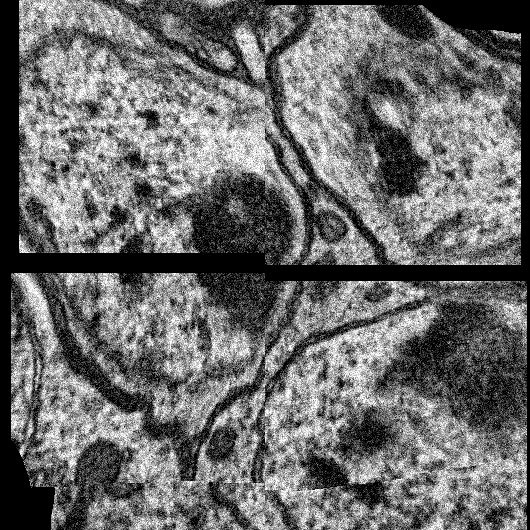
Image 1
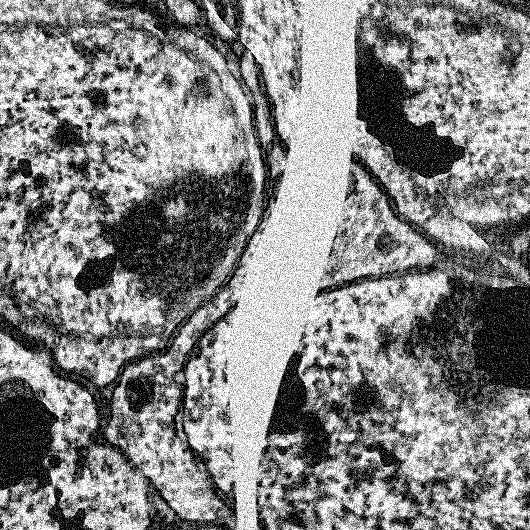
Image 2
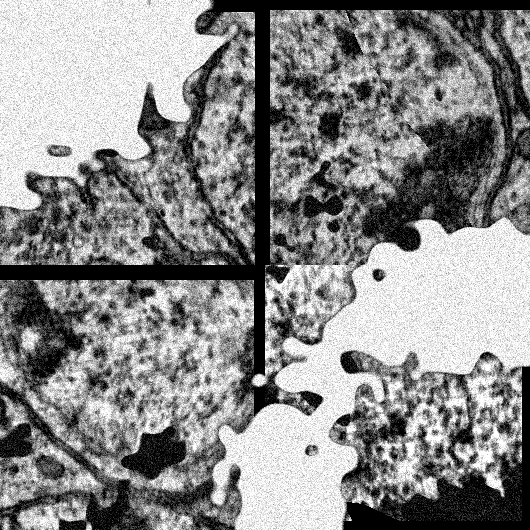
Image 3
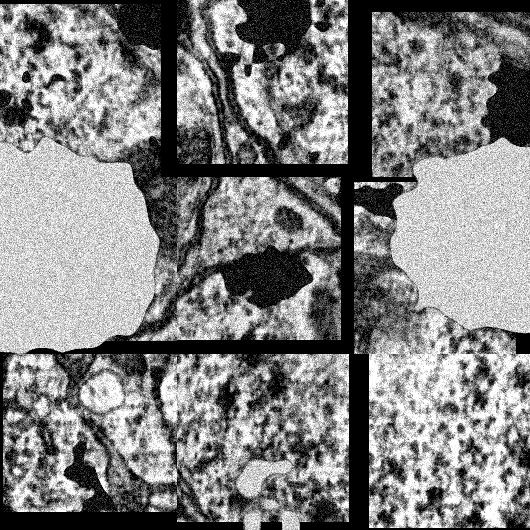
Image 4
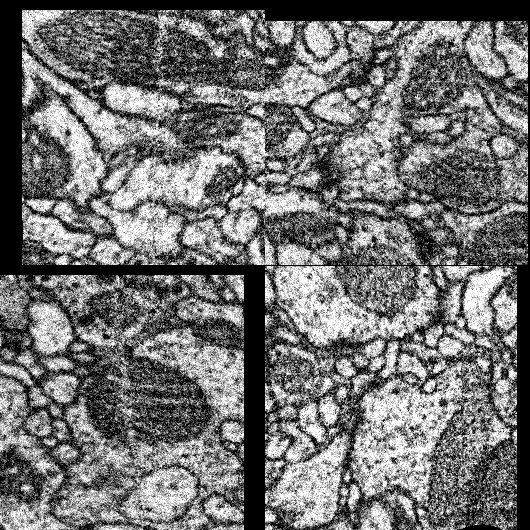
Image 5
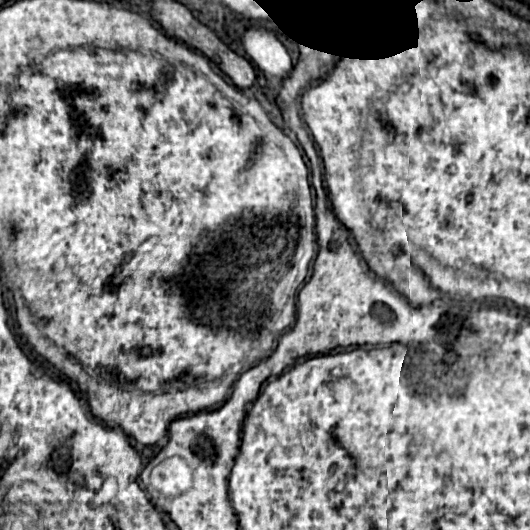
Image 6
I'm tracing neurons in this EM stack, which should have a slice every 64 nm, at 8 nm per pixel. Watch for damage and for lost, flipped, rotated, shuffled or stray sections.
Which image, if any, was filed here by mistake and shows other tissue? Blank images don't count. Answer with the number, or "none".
5

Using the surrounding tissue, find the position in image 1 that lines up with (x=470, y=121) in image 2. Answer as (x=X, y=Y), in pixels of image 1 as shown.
(x=480, y=192)

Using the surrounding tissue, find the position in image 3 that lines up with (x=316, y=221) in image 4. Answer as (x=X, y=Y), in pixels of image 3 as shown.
(x=75, y=469)

